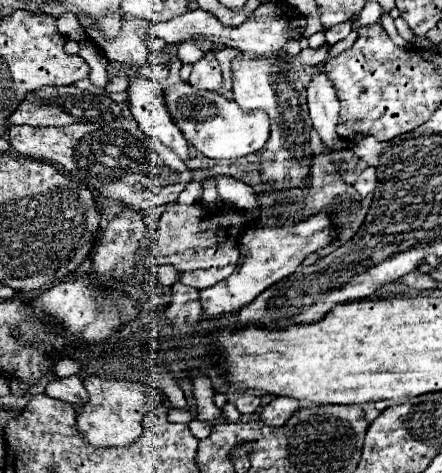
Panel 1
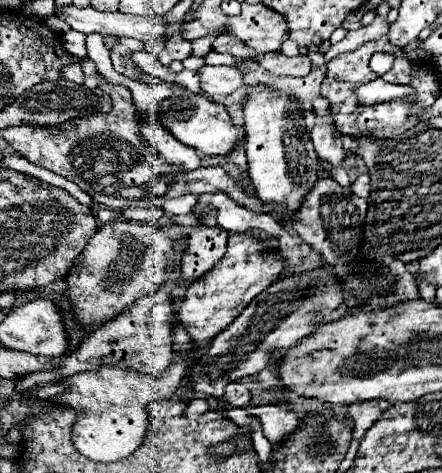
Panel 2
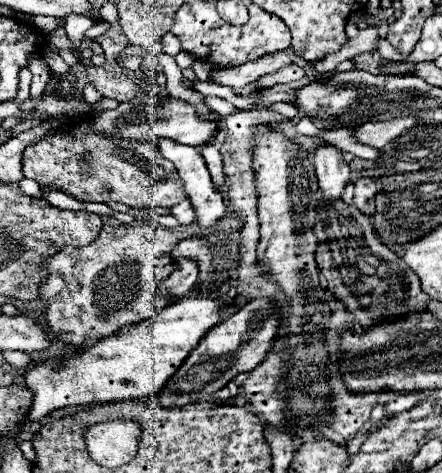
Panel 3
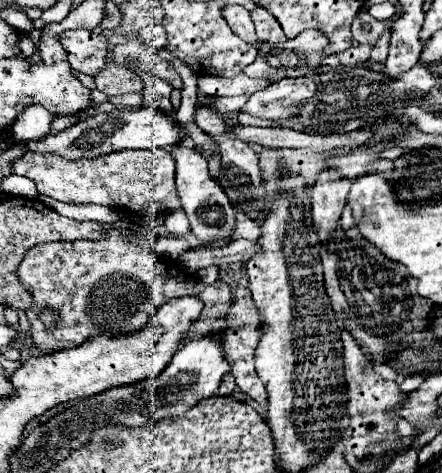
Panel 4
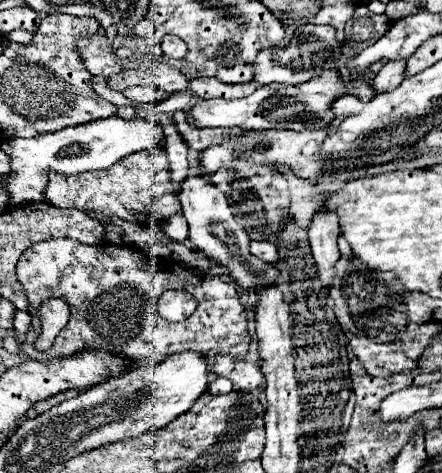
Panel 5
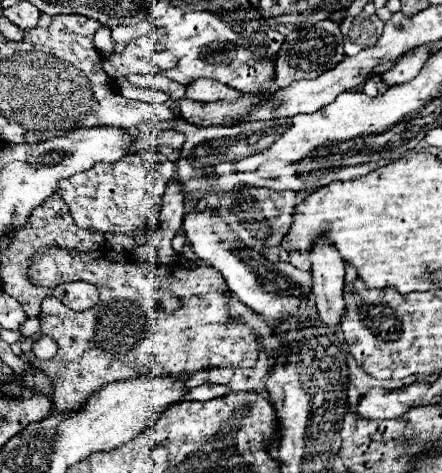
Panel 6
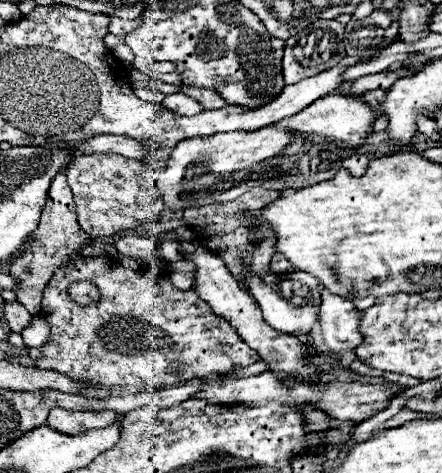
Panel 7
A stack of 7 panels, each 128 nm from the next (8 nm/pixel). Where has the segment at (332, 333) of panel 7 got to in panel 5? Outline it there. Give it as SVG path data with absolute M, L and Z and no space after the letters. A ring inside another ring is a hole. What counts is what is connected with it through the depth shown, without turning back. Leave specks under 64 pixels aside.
M322 206L314 214L310 230L308 230L308 240L312 248L312 256L316 262L316 270L320 276L320 282L324 288L330 288L334 282L334 266L340 260L338 252L338 216L334 212L326 212Z

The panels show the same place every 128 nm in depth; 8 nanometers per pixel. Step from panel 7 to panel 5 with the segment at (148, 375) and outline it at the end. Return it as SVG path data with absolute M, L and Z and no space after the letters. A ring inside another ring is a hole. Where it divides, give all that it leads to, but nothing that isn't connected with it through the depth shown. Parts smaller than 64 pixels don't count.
M58 238L48 242L36 242L18 260L16 274L30 300L32 328L26 332L22 350L32 360L56 360L76 356L84 350L104 350L130 362L130 366L156 364L178 352L224 354L234 360L242 360L250 352L248 320L240 294L232 276L228 274L194 274L184 268L168 268L154 264L150 256L136 256L136 248L98 244L88 246L72 238ZM162 290L188 290L194 294L198 308L184 322L166 322L156 310L156 300ZM50 296L62 296L72 308L68 326L56 336L54 346L48 352L36 352L34 340L38 338L42 324L38 308L42 300Z

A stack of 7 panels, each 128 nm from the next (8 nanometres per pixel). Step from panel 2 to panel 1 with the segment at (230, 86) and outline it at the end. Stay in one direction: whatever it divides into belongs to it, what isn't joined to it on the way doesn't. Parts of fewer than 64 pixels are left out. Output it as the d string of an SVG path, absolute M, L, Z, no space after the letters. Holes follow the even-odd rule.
M202 58L194 64L194 70L188 80L198 90L222 90L222 70L216 58Z

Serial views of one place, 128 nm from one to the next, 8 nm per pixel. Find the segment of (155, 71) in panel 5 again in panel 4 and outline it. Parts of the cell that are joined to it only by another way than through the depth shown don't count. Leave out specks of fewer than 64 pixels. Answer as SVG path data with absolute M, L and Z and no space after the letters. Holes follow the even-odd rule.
M114 60L108 62L106 68L94 76L94 80L98 90L106 92L108 96L120 96L126 92L136 92L132 88L142 88L142 78L136 72L118 66Z

